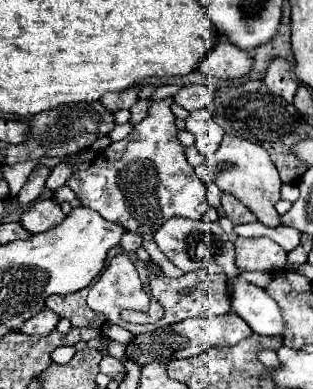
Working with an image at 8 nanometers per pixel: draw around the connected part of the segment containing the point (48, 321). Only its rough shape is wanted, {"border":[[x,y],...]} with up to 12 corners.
{"border":[[43,309],[21,325],[23,333],[47,335],[59,315]]}

